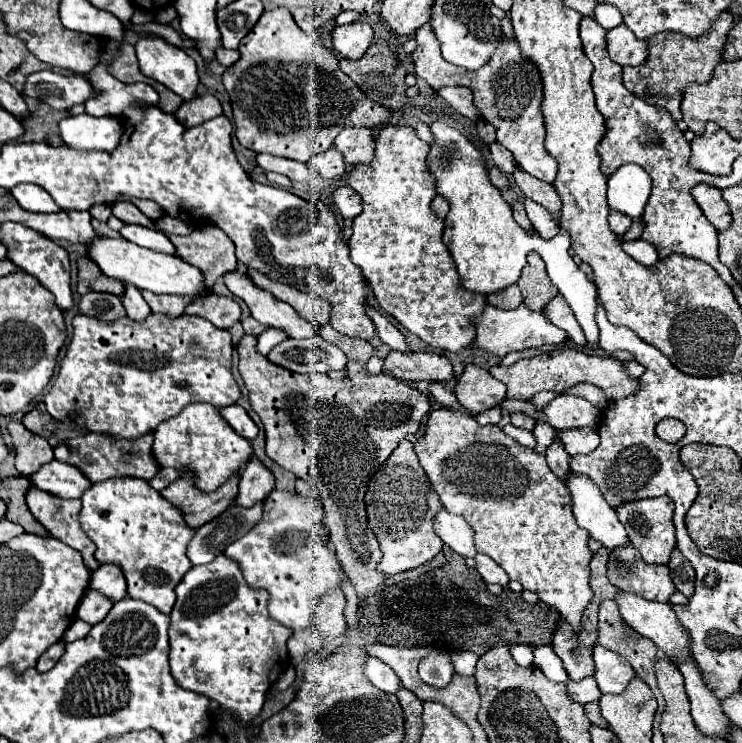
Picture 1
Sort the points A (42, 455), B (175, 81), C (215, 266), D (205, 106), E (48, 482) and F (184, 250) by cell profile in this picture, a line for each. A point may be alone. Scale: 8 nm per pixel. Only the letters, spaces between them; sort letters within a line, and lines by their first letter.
A
B
C F
D
E

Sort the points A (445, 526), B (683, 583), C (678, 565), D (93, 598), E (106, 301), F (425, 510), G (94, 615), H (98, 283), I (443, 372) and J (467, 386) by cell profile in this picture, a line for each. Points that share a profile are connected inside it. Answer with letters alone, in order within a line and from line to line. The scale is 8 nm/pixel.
A
B C
D G
E
F
H
I
J

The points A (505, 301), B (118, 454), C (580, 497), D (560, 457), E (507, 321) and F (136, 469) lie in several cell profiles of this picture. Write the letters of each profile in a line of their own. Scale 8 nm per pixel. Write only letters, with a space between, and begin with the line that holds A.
A
B F
C
D
E

